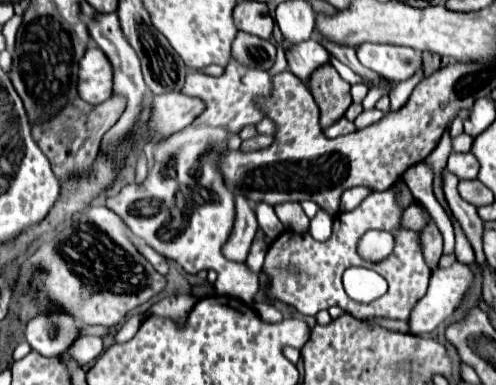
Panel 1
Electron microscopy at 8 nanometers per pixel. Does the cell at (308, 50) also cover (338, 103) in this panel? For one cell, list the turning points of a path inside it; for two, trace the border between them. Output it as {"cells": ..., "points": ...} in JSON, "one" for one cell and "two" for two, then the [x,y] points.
{"cells":"two","points":[[307,84],[312,71],[316,67],[329,62]]}

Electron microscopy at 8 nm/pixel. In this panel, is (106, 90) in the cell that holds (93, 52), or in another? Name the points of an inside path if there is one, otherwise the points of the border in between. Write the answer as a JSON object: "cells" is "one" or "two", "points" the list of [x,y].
{"cells":"one","points":[[106,68]]}

